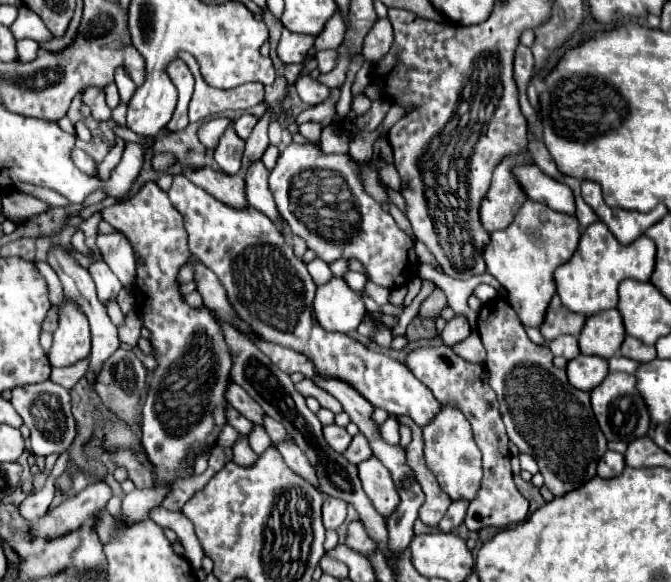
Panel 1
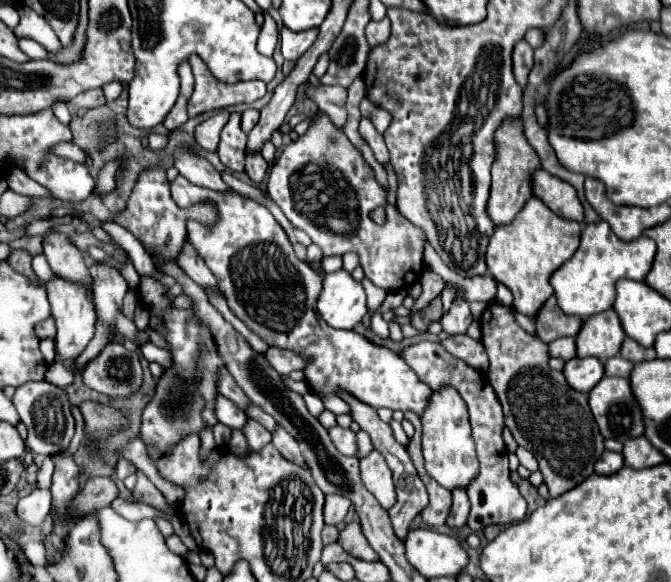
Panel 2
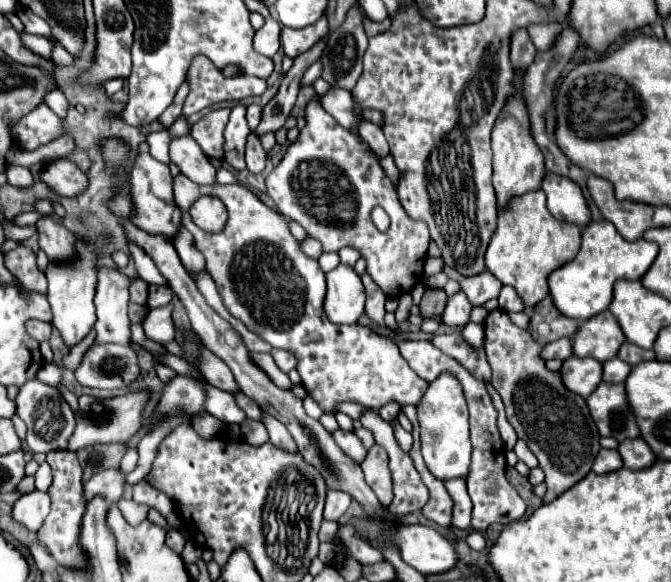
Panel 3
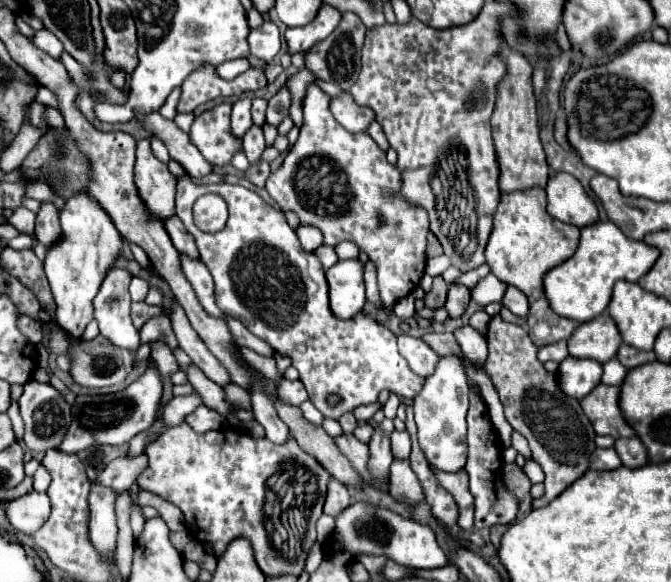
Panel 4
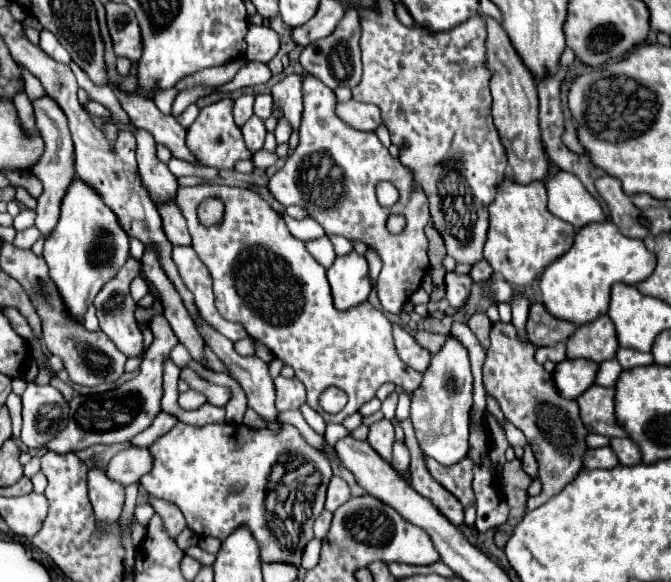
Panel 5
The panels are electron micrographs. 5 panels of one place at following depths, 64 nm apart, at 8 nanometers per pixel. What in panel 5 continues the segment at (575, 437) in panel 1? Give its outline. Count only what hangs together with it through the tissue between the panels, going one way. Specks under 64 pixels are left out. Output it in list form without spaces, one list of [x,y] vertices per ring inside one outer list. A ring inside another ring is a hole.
[[[492,324],[490,348],[484,362],[484,388],[500,402],[508,422],[524,432],[538,460],[540,482],[544,486],[540,496],[528,500],[528,512],[548,502],[578,476],[578,472],[582,470],[582,458],[588,450],[588,430],[582,424],[576,400],[568,400],[558,394],[552,374],[534,360],[534,352],[536,346],[530,344],[530,340],[520,338],[518,330],[512,324]],[[538,422],[542,422],[544,428],[540,428]]]

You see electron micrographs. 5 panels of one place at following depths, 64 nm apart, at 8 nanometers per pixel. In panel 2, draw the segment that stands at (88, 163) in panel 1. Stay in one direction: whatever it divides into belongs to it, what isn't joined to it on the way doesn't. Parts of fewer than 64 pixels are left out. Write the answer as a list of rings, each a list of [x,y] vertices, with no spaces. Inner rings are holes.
[[[62,142],[54,148],[54,154],[56,156],[64,156],[64,158],[70,158],[78,164],[86,164],[86,154],[74,144],[74,142]]]

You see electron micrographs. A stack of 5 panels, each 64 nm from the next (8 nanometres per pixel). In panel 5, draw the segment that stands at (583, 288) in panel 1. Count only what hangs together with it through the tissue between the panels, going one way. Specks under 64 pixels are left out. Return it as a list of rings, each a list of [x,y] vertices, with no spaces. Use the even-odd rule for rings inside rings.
[[[606,220],[588,224],[578,230],[570,252],[544,270],[540,278],[542,302],[554,312],[554,316],[562,316],[562,320],[574,324],[586,324],[608,312],[612,284],[638,284],[652,274],[654,264],[654,252],[650,252],[642,240],[626,238],[614,222]]]

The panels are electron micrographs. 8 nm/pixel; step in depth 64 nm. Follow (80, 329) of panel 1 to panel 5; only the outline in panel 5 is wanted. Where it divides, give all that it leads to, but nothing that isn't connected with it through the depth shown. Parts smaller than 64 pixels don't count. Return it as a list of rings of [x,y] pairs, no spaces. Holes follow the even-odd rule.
[[[74,180],[62,200],[60,222],[44,244],[44,260],[50,270],[50,280],[54,280],[64,304],[64,314],[70,320],[84,322],[84,314],[94,296],[128,260],[128,242],[130,238],[122,232],[114,212],[98,200],[98,194],[92,188],[86,188],[82,180]]]

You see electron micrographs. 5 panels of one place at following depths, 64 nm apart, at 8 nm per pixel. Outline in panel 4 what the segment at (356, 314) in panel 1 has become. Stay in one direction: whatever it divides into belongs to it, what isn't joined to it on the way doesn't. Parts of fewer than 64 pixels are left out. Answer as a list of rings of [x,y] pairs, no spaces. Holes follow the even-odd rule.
[[[340,260],[326,272],[330,286],[330,310],[336,318],[354,318],[366,302],[364,296],[364,266],[360,260]]]

